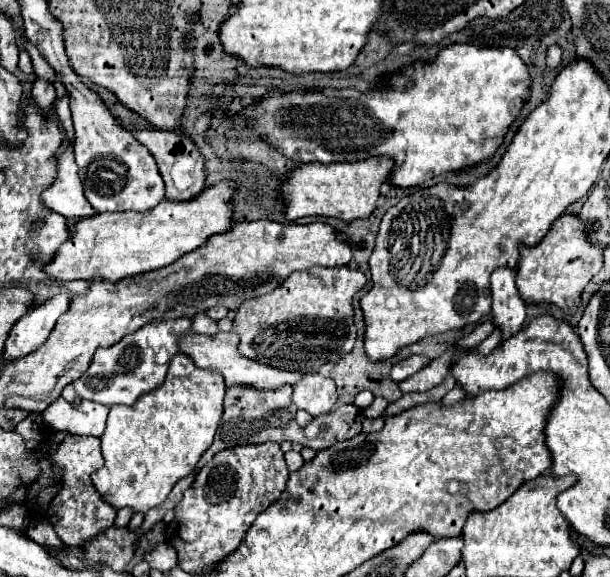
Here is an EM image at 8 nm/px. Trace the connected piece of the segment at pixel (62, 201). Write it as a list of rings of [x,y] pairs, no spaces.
[[[71,144],[61,152],[59,156],[59,174],[51,188],[43,192],[43,202],[47,208],[53,208],[57,214],[63,214],[65,218],[87,218],[95,216],[91,204],[87,202],[83,194],[81,180],[77,176],[77,164],[73,158]]]

